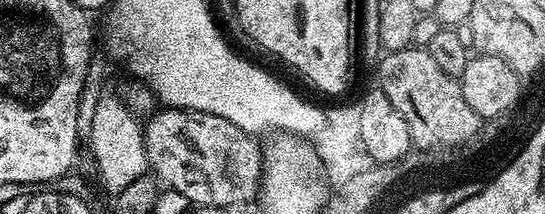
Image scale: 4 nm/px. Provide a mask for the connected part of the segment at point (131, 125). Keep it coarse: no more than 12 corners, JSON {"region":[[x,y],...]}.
{"region":[[102,97],[86,141],[109,193],[150,168],[137,116]]}

